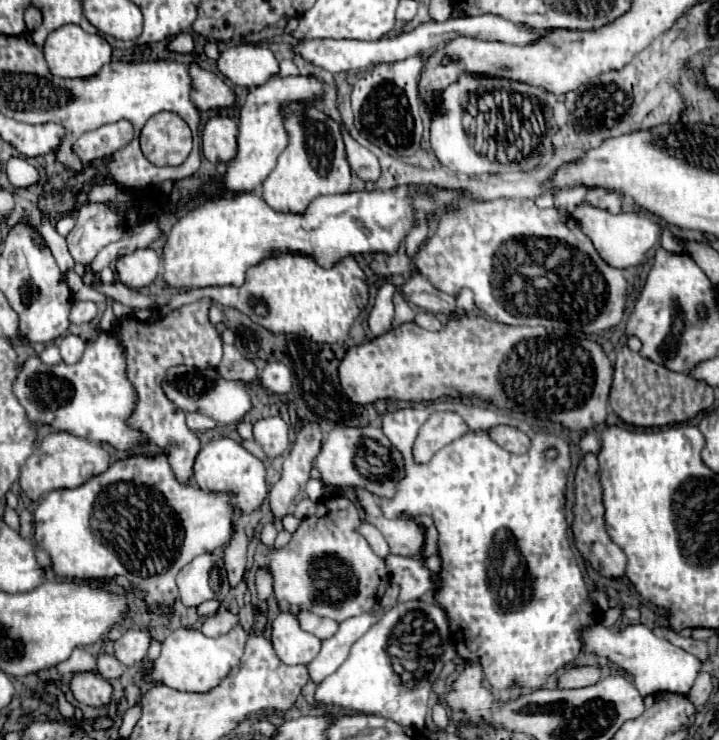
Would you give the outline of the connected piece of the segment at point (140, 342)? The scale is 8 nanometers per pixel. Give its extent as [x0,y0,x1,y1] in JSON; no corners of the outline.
[114,297,222,483]

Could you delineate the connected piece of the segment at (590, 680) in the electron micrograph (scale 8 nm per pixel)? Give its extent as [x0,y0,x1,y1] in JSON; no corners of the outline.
[556,667,600,689]

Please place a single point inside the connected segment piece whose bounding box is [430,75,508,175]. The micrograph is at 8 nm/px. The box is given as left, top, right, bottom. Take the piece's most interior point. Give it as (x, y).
(449, 142)

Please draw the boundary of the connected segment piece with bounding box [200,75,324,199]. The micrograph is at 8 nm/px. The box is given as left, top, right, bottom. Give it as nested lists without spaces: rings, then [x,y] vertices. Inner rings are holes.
[[[282,77],[282,79],[270,79],[262,87],[254,87],[244,107],[240,109],[240,123],[238,123],[238,149],[230,163],[226,163],[226,173],[220,179],[208,181],[200,187],[200,193],[206,199],[218,199],[224,195],[240,195],[240,193],[254,193],[260,189],[262,181],[270,175],[270,171],[276,167],[276,159],[282,153],[282,149],[288,145],[288,135],[282,127],[282,115],[280,105],[284,101],[314,101],[322,97],[322,81],[316,77]]]

